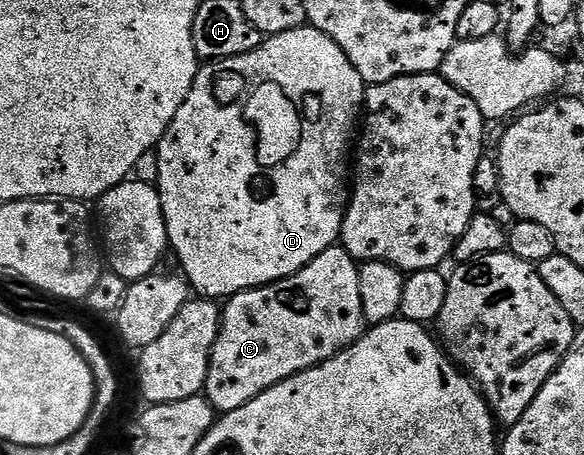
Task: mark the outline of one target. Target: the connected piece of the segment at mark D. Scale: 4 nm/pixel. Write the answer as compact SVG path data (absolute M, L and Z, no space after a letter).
M304 24L294 31L279 33L261 40L260 46L246 55L227 57L224 61L204 63L199 66L194 87L186 95L186 103L178 107L172 125L164 133L154 152L158 155L158 188L162 199L162 211L166 219L166 231L171 252L180 260L179 272L188 282L191 292L200 299L227 299L247 289L260 289L276 281L286 279L302 267L306 267L322 251L340 241L340 228L344 211L350 200L350 157L348 148L353 148L358 118L366 105L366 86L362 75L354 71L354 63L346 59L346 51L322 31Z

